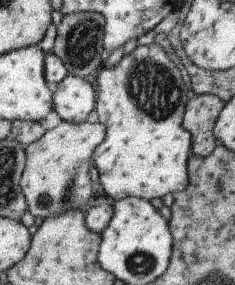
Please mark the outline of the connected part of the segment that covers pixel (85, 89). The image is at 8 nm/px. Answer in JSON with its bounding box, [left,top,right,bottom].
[51,74,96,122]

